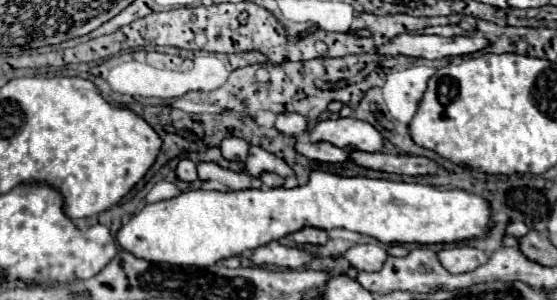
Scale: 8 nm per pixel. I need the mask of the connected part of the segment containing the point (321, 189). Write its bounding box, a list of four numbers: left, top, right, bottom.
[118,171,490,267]

